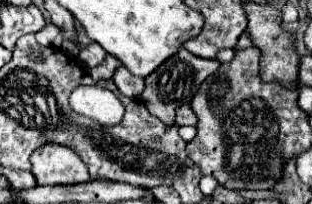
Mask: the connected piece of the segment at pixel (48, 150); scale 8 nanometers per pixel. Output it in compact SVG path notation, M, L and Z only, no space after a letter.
M45 144L31 154L31 172L39 186L89 182L85 162L67 146Z

